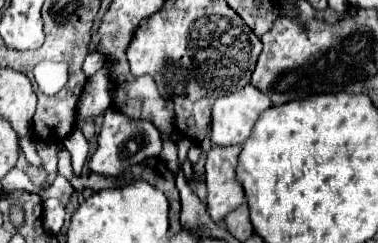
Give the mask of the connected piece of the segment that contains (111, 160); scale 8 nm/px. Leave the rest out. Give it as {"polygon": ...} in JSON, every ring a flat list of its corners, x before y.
{"polygon":[[111,106,103,114,103,126,101,126,99,136,97,136,97,150,89,158,87,166,95,174,109,176,109,178,119,178,129,166,139,164,145,158,159,156,159,152,161,152,161,138,159,138,157,128,151,122,131,120,125,114,121,114,117,108]]}

